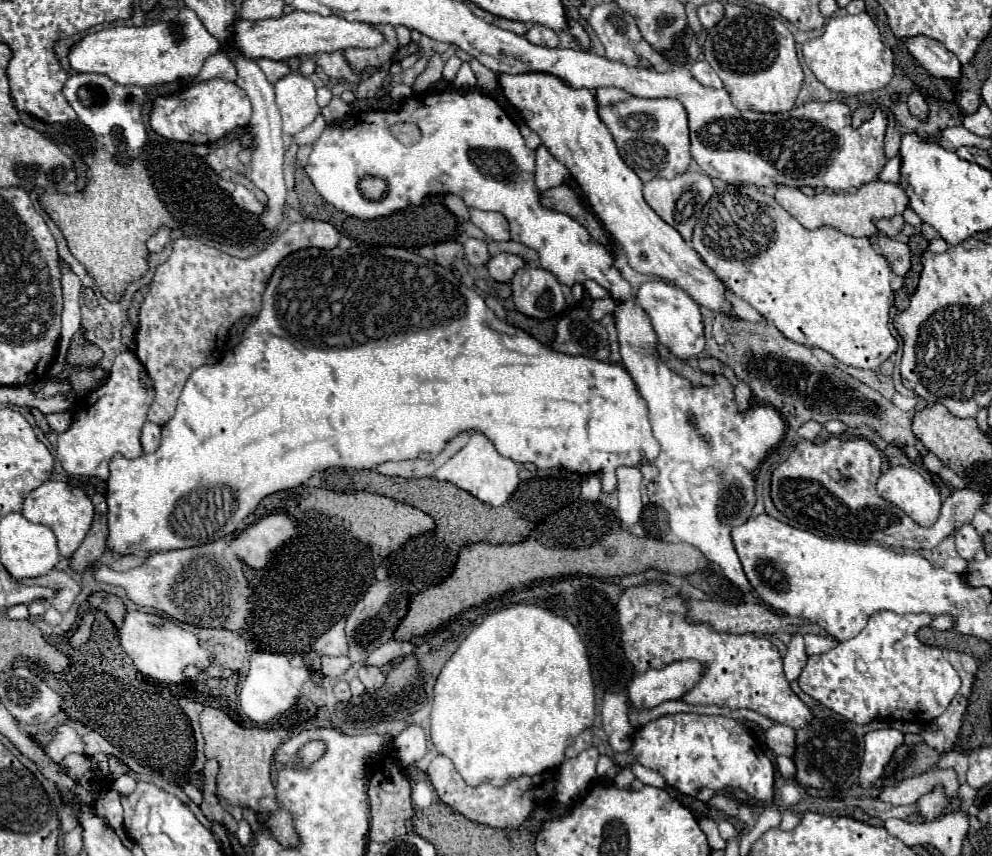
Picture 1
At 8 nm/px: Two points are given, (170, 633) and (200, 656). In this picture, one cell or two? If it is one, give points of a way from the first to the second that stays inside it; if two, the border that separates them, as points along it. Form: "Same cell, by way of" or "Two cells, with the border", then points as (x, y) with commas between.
Same cell, by way of (185, 643)

